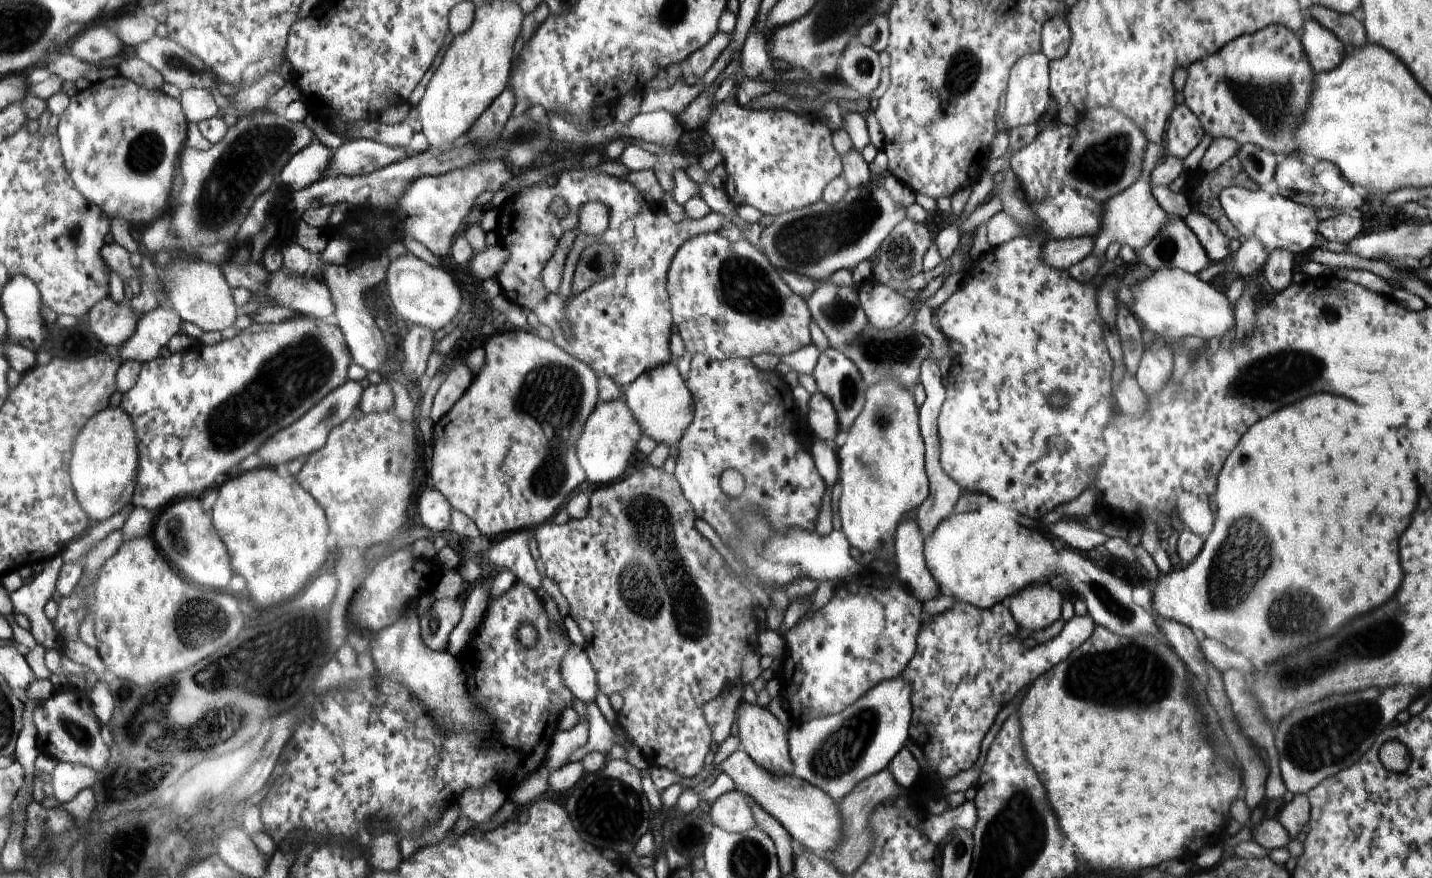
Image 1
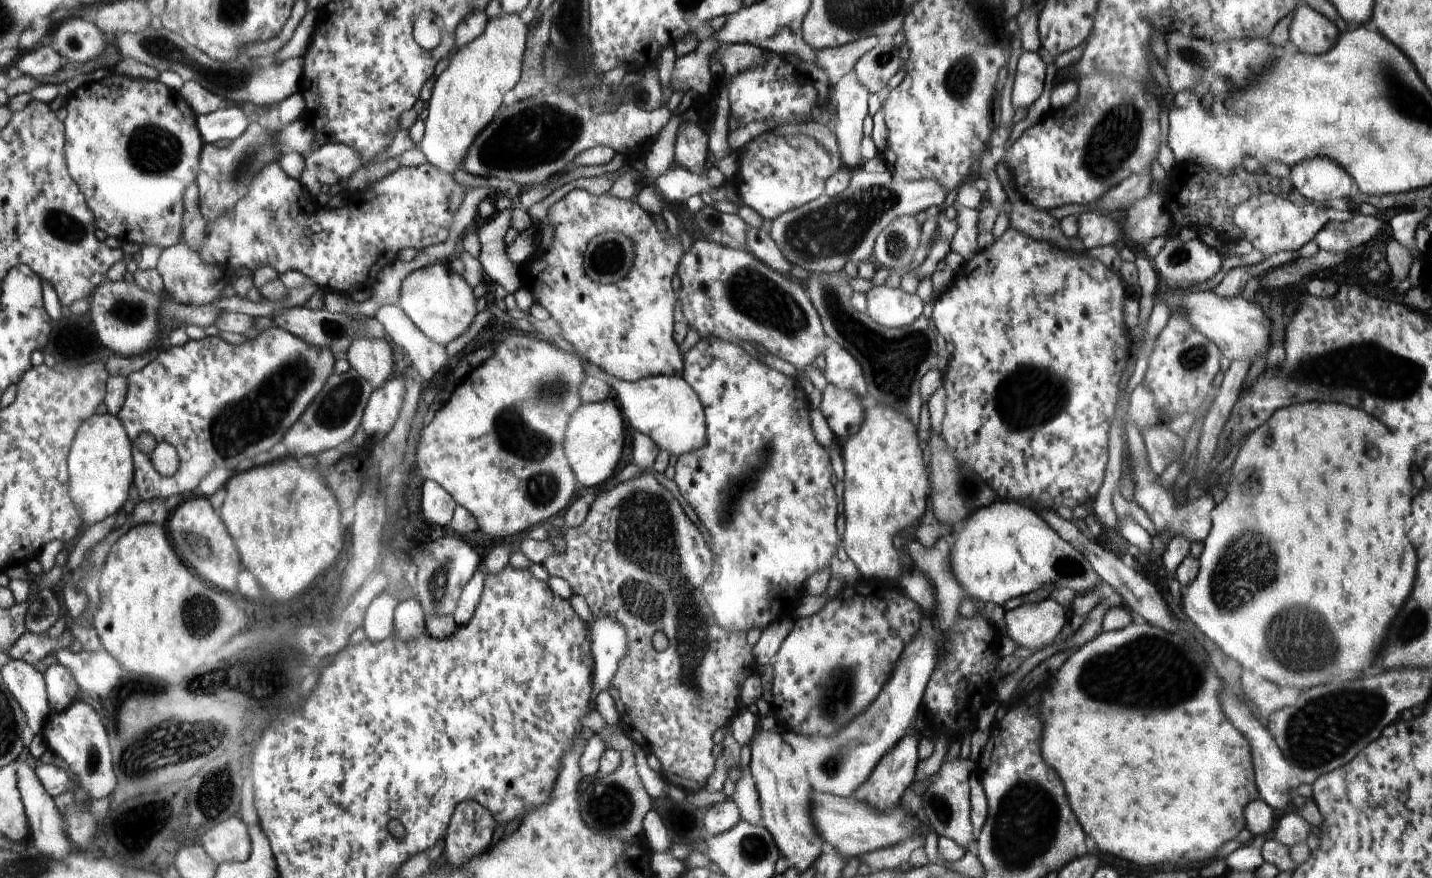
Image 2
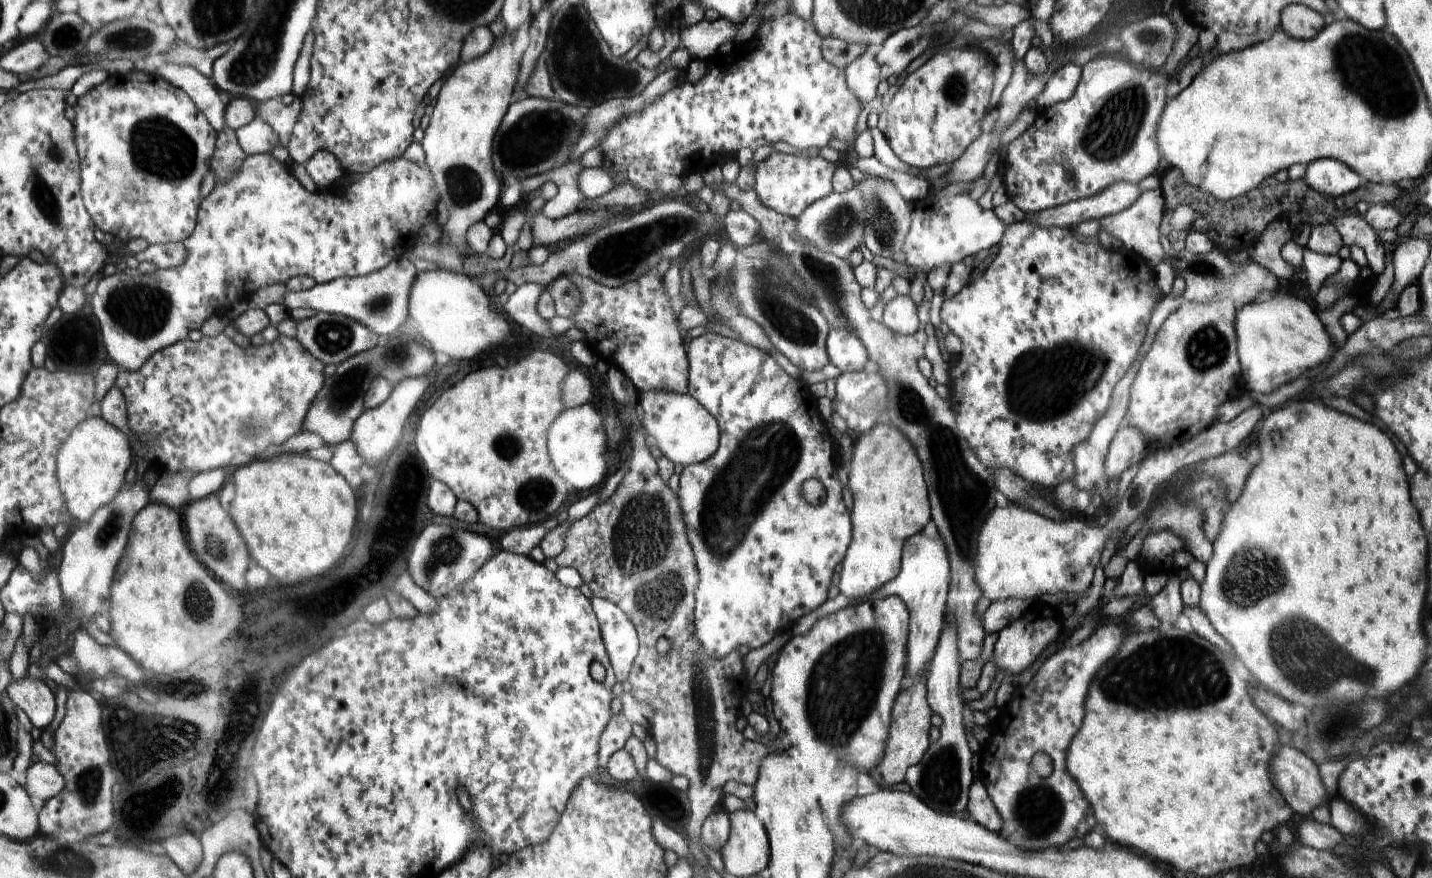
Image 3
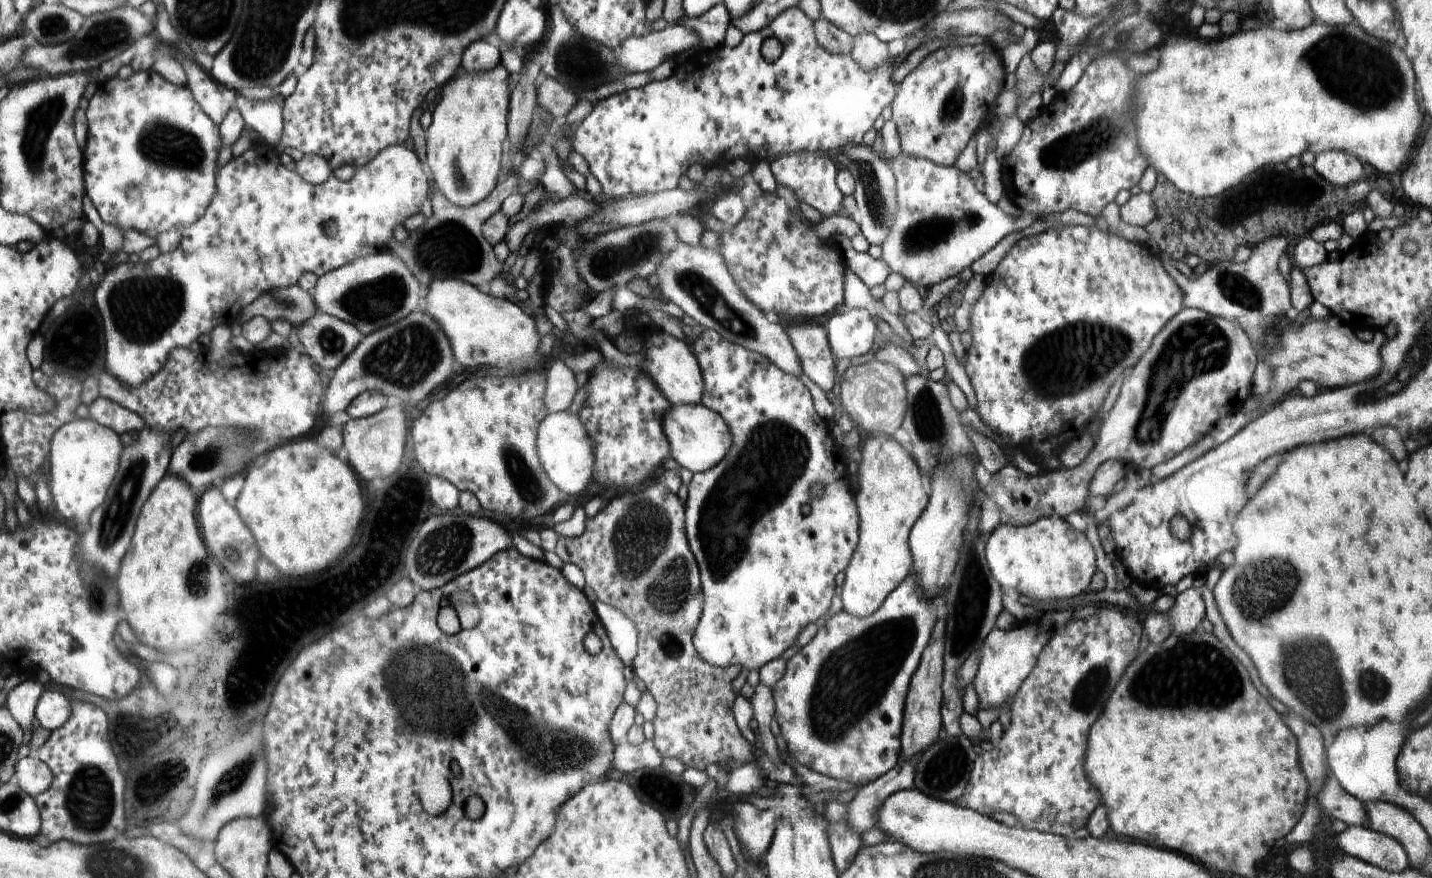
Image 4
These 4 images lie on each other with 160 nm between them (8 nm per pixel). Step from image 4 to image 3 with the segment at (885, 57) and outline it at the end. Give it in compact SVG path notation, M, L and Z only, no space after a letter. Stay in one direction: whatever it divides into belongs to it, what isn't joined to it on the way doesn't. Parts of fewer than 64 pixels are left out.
M875 48L853 60L846 68L847 85L864 106L876 103L876 89L881 80L881 70L875 59Z

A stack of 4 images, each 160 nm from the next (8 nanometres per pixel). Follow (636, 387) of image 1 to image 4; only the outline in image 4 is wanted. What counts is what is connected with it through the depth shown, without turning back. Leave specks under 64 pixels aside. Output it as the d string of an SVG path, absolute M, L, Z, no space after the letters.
M702 403L693 405L672 404L664 416L664 432L671 446L671 457L690 472L699 473L718 465L730 452L732 430L724 418Z

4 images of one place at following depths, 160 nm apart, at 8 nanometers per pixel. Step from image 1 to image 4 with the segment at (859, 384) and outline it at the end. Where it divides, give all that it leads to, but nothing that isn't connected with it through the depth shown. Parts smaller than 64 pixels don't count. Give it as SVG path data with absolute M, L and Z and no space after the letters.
M850 309L834 314L828 322L828 338L838 358L866 354L874 344L876 324L864 309Z

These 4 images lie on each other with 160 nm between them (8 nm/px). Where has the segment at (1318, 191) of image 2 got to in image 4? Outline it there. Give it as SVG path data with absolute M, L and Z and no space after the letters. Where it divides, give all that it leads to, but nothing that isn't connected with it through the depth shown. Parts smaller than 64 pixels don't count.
M1342 151L1317 154L1313 160L1313 167L1322 178L1336 187L1358 182L1364 172L1363 164L1357 158Z

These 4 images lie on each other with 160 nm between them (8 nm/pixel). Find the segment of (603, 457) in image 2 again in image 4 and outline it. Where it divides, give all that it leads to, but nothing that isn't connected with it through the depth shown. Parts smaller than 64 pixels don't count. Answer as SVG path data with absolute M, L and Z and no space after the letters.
M569 411L549 412L539 426L538 451L548 478L566 494L580 494L590 484L592 468L595 468L595 446L579 414Z

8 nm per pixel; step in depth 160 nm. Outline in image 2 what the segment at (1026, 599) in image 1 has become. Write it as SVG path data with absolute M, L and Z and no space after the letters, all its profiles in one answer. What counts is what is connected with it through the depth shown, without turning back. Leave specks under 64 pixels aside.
M1056 600L1023 604L1005 612L1006 636L1018 646L1038 652L1052 645L1066 624L1066 612Z

